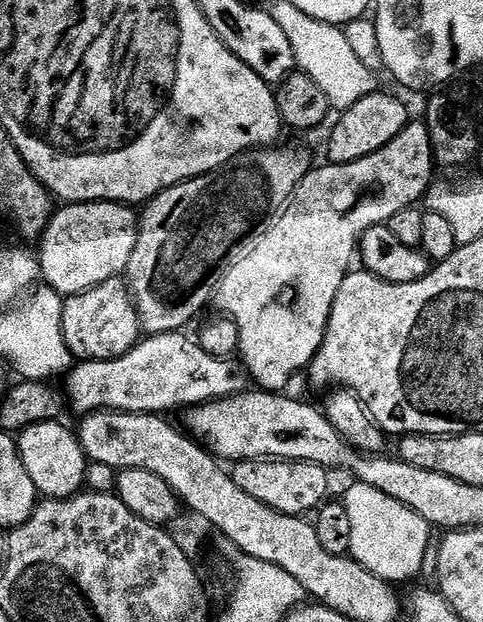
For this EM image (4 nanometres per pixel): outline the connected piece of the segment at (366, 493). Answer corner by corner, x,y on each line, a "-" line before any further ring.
358,481
341,496
343,508
349,513
351,542
350,558
355,559
369,573
389,584
400,585
411,579
423,567
427,559
427,546
431,543
433,528
413,509
385,497
381,489

